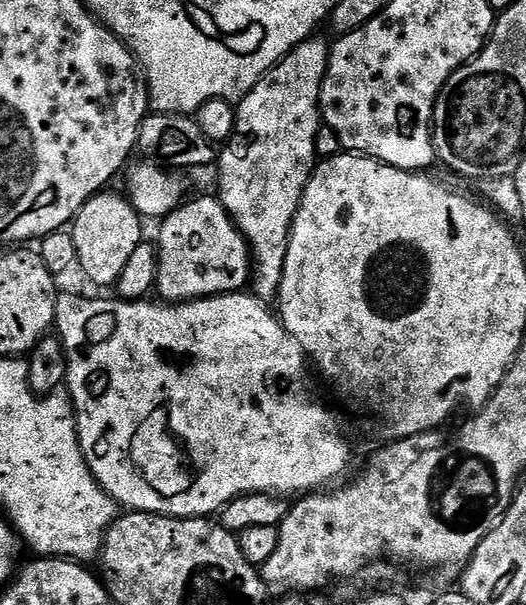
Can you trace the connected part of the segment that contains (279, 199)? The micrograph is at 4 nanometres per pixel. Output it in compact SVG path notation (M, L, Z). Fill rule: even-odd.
M319 34L308 36L293 50L289 50L289 54L280 58L278 64L255 83L253 90L246 92L242 100L238 101L235 109L235 137L227 146L231 148L225 149L224 152L222 149L217 156L217 195L237 230L247 240L253 265L250 274L253 294L264 302L274 301L279 295L291 227L301 206L305 186L317 167L315 139L317 130L321 127L319 95L330 57L331 44L323 41Z

